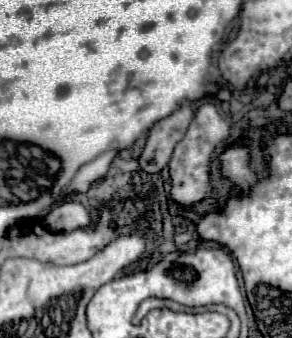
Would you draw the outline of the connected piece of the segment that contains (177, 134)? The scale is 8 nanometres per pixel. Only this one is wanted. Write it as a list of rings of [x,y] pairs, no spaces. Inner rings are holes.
[[[182,106],[172,116],[154,124],[154,128],[150,130],[150,136],[146,140],[146,146],[138,158],[142,172],[146,172],[146,174],[162,172],[162,168],[168,164],[168,160],[172,156],[174,144],[178,140],[182,140],[192,118],[194,118],[194,112],[190,110],[190,106]]]

